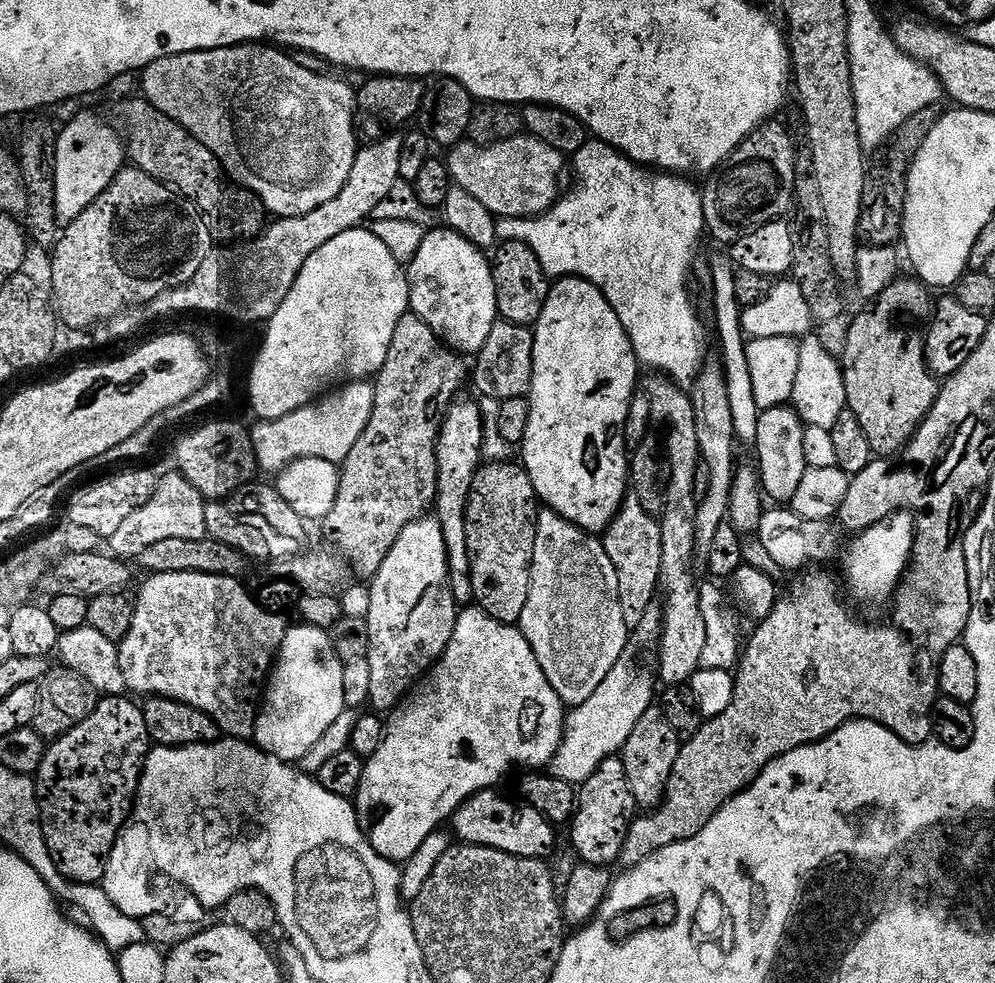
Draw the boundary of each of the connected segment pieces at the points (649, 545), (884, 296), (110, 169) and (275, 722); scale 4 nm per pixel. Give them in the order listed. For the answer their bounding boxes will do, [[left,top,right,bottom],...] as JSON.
[[603,494,662,630],[842,278,942,458],[56,112,126,221],[256,624,346,762]]

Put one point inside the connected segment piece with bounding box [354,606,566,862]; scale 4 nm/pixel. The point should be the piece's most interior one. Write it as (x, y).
(485, 704)

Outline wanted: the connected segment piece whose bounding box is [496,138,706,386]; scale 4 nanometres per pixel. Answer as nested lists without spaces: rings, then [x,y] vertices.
[[[590,138],[571,157],[570,168],[576,171],[577,184],[572,189],[565,191],[561,199],[557,200],[556,205],[541,216],[525,218],[500,218],[496,222],[496,235],[501,241],[513,240],[522,242],[538,254],[538,262],[542,262],[542,270],[550,278],[563,278],[566,276],[577,276],[586,282],[590,282],[614,306],[614,314],[618,314],[618,322],[626,330],[626,334],[632,343],[632,349],[637,361],[644,364],[648,370],[655,370],[657,373],[669,376],[681,386],[688,386],[700,375],[704,364],[704,324],[696,317],[696,308],[692,305],[692,296],[688,293],[688,279],[692,276],[692,263],[696,260],[696,243],[700,240],[700,235],[705,235],[706,225],[704,223],[704,197],[699,187],[695,188],[691,179],[679,174],[665,172],[663,170],[653,170],[645,165],[636,164],[628,156],[622,155],[616,148],[610,147],[606,142]]]

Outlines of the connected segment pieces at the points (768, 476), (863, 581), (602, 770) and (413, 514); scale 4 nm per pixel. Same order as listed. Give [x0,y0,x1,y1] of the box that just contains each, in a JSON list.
[[754,406,808,505],[844,511,916,605],[570,755,637,868],[322,310,470,578]]

